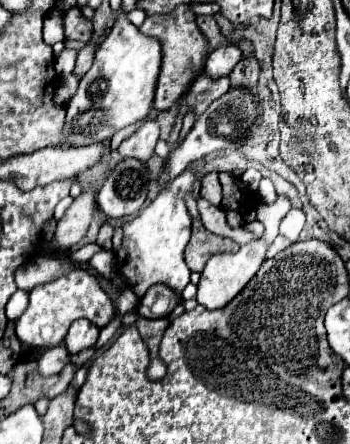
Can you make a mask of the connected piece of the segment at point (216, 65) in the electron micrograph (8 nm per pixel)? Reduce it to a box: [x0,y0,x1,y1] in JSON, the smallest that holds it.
[205,44,241,80]

